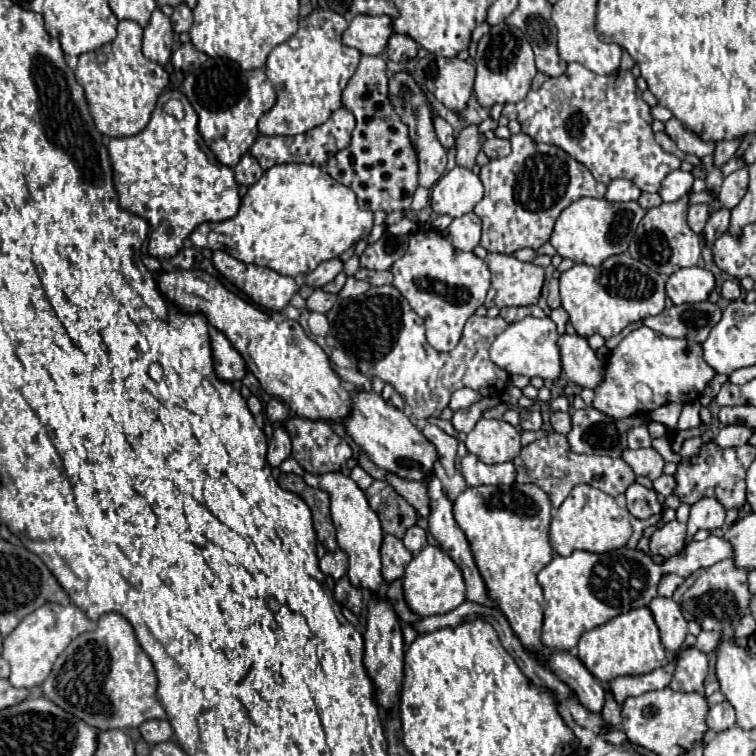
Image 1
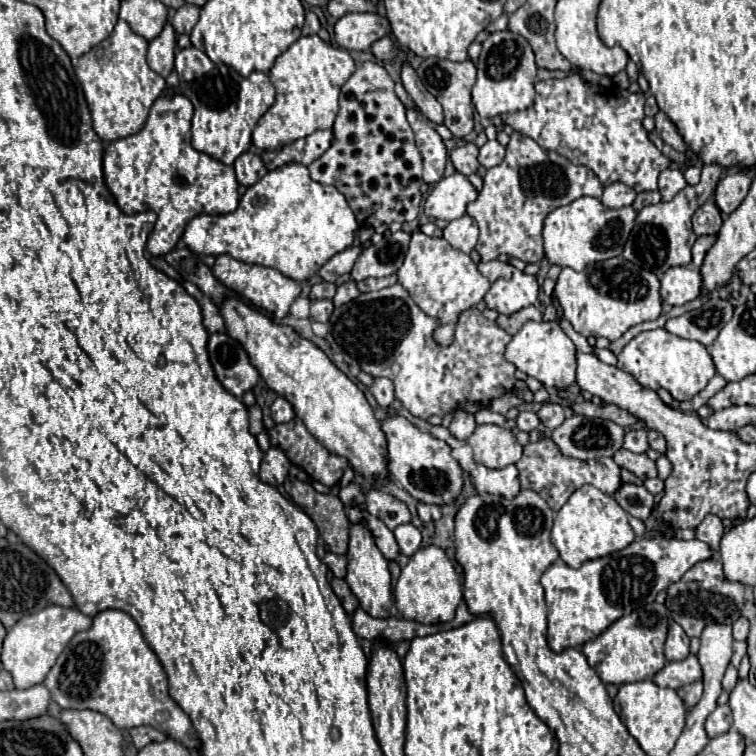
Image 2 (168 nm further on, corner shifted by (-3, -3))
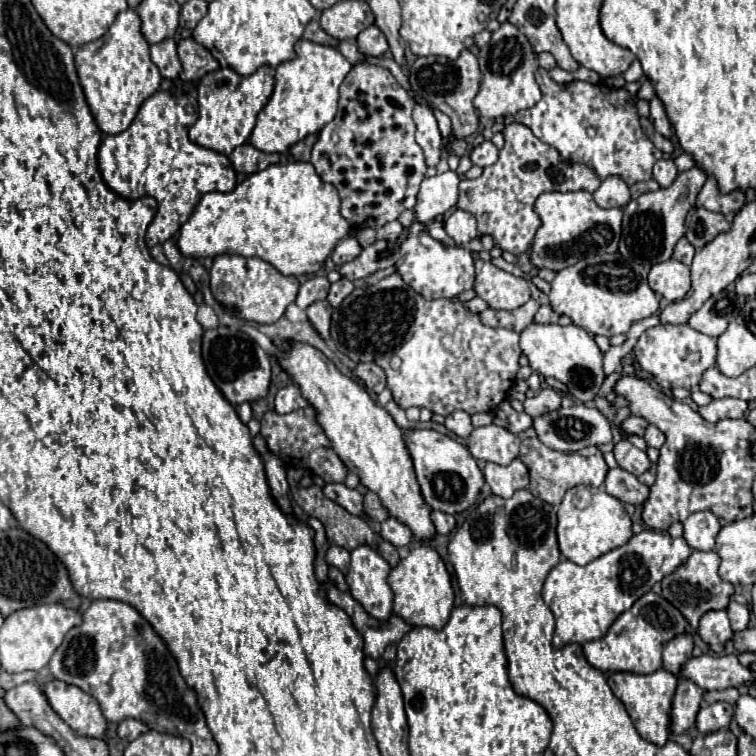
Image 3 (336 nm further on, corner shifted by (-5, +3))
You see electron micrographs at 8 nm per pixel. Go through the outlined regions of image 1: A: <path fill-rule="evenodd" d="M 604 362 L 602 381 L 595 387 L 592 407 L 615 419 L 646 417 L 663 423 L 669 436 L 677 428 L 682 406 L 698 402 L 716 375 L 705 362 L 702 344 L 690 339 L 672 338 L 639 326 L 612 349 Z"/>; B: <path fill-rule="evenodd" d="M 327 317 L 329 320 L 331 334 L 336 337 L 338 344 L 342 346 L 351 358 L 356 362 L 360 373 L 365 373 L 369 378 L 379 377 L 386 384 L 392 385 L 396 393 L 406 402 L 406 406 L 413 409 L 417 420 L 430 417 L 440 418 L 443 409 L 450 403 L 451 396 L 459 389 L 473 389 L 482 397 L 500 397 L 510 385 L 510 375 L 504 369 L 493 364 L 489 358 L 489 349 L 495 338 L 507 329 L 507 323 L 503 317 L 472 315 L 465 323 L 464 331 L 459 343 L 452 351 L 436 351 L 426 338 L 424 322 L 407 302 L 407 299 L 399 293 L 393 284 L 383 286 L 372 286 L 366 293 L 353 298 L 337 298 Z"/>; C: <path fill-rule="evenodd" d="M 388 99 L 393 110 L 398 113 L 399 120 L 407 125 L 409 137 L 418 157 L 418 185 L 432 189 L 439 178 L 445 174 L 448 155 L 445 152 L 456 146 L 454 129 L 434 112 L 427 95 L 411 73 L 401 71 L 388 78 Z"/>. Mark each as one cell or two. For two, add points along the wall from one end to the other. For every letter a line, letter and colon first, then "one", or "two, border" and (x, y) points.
A: two, border (682, 405), (678, 402), (667, 402), (652, 410), (646, 417)
B: one
C: two, border (437, 115), (432, 120), (434, 132), (445, 150)

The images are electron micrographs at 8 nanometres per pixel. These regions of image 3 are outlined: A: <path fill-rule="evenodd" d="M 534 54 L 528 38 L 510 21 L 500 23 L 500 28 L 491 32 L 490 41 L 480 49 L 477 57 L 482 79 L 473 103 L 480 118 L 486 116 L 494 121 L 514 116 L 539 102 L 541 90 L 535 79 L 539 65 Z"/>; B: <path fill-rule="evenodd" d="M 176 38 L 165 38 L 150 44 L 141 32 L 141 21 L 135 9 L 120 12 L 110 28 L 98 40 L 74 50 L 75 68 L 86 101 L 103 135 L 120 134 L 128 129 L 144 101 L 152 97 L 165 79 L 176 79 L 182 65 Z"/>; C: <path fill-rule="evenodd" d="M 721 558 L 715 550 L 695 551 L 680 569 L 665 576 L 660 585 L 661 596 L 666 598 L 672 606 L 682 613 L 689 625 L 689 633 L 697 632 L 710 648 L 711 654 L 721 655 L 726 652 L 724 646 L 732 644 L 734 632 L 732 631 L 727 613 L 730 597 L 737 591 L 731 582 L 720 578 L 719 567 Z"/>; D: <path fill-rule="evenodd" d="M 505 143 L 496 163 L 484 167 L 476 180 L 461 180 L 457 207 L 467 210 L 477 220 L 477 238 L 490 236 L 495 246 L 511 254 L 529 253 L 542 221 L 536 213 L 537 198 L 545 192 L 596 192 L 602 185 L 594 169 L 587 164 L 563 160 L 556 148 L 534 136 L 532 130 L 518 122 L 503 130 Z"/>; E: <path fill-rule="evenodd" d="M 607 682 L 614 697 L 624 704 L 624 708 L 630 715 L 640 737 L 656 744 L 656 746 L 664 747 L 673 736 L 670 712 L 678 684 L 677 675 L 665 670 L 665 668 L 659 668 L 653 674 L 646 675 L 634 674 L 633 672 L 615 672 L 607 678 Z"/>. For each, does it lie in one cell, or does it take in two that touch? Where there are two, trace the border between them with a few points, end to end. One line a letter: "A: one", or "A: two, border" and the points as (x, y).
A: one
B: two, border (150, 44), (149, 55), (151, 61), (163, 77)
C: two, border (726, 611), (723, 609), (708, 611), (699, 620), (697, 631)
D: one
E: one

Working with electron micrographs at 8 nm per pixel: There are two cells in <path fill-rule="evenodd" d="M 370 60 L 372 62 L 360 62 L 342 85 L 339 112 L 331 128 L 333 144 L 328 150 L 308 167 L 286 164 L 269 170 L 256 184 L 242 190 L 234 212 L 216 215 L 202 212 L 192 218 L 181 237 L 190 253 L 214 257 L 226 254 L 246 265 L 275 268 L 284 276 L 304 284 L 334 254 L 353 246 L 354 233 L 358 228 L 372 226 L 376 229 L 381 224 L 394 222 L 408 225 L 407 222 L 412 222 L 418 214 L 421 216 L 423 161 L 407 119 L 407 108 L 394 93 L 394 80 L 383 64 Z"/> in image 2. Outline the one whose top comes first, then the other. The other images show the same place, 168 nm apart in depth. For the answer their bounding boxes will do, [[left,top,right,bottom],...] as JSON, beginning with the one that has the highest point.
[[308,59,424,229],[181,164,359,284]]

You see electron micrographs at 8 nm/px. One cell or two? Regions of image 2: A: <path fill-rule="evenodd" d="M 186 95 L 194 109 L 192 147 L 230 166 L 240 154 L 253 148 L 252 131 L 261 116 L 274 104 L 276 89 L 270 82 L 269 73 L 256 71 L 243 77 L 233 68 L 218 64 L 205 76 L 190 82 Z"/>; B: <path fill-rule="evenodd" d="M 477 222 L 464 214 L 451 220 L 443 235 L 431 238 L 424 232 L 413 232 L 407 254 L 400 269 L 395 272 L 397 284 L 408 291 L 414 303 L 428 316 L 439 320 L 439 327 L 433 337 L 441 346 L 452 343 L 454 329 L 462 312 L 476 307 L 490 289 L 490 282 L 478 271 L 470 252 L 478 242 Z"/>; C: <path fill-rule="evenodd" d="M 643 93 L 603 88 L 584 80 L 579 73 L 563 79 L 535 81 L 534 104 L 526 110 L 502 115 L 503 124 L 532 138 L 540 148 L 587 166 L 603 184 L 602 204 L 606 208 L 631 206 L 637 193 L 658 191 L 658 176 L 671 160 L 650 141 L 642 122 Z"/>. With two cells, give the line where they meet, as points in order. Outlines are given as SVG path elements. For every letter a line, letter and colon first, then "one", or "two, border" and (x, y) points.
A: one
B: two, border (443, 234), (444, 238), (454, 247), (469, 255)
C: two, border (603, 186), (613, 181), (621, 181), (637, 192)

